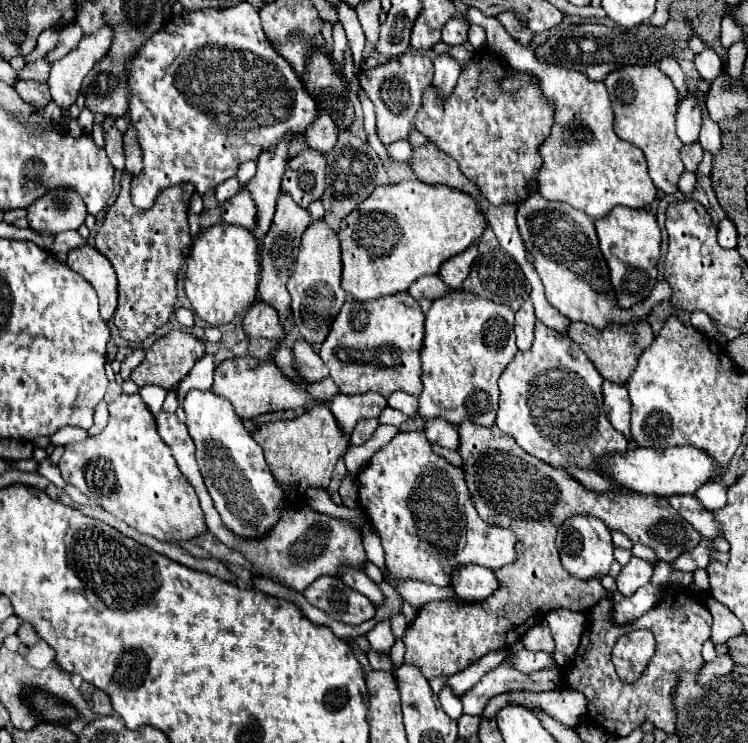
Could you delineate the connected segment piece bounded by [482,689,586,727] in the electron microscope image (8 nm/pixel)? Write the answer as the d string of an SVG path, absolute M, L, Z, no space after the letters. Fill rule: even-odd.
M515 691L503 693L492 698L486 705L482 715L494 718L502 707L508 705L519 705L527 709L538 707L540 711L546 711L552 719L566 727L578 725L586 715L586 699L578 695L578 691L546 691L535 693L531 691Z

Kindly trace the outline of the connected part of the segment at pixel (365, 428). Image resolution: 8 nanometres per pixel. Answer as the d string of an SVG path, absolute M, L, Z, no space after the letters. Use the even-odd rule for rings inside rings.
M364 419L364 421L360 421L360 423L354 427L352 443L354 443L354 445L362 445L362 443L366 443L366 441L374 435L374 431L376 431L378 425L380 425L378 419Z

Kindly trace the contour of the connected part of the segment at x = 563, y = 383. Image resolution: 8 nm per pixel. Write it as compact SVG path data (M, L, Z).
M536 321L532 347L518 351L500 375L496 425L514 437L526 453L550 463L550 467L566 471L568 465L576 465L594 471L600 457L626 453L628 445L628 439L606 419L602 383L604 379L574 339L558 335L558 331Z

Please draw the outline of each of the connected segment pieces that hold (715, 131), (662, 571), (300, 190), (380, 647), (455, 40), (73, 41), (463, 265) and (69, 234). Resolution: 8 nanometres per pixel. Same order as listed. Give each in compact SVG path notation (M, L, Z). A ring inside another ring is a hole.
M704 113L702 115L702 131L700 131L700 145L704 151L716 155L722 147L722 139L720 139L720 129L718 125Z
M656 561L656 563L660 563L660 565L654 567L654 575L652 575L652 579L654 579L654 587L666 587L666 585L670 585L672 565L662 563L662 561Z
M308 147L300 155L290 159L282 179L282 193L292 195L292 199L302 209L308 209L308 205L320 199L324 193L324 175L326 175L324 155Z
M384 619L380 623L376 623L376 627L366 635L370 641L370 647L382 653L388 653L392 643L394 643L394 633L390 629L390 619Z
M452 17L442 29L442 41L448 45L462 45L468 41L468 29L470 23L466 23L462 17Z
M72 21L72 23L68 23L66 27L62 27L62 31L60 31L60 41L58 41L58 45L48 53L48 61L50 63L54 63L54 61L58 61L58 59L62 59L64 55L68 55L74 47L78 47L78 43L80 43L80 39L82 39L82 29L78 27L78 23L76 21Z
M470 245L470 249L454 255L452 259L448 259L442 267L440 267L440 277L442 281L446 281L446 285L450 289L460 289L462 287L462 281L466 279L466 275L470 273L470 265L472 261L476 259L478 255L478 249L476 245Z
M66 231L56 235L51 250L55 257L59 257L56 259L65 263L69 250L78 248L85 244L87 244L87 240L82 238L77 231Z

